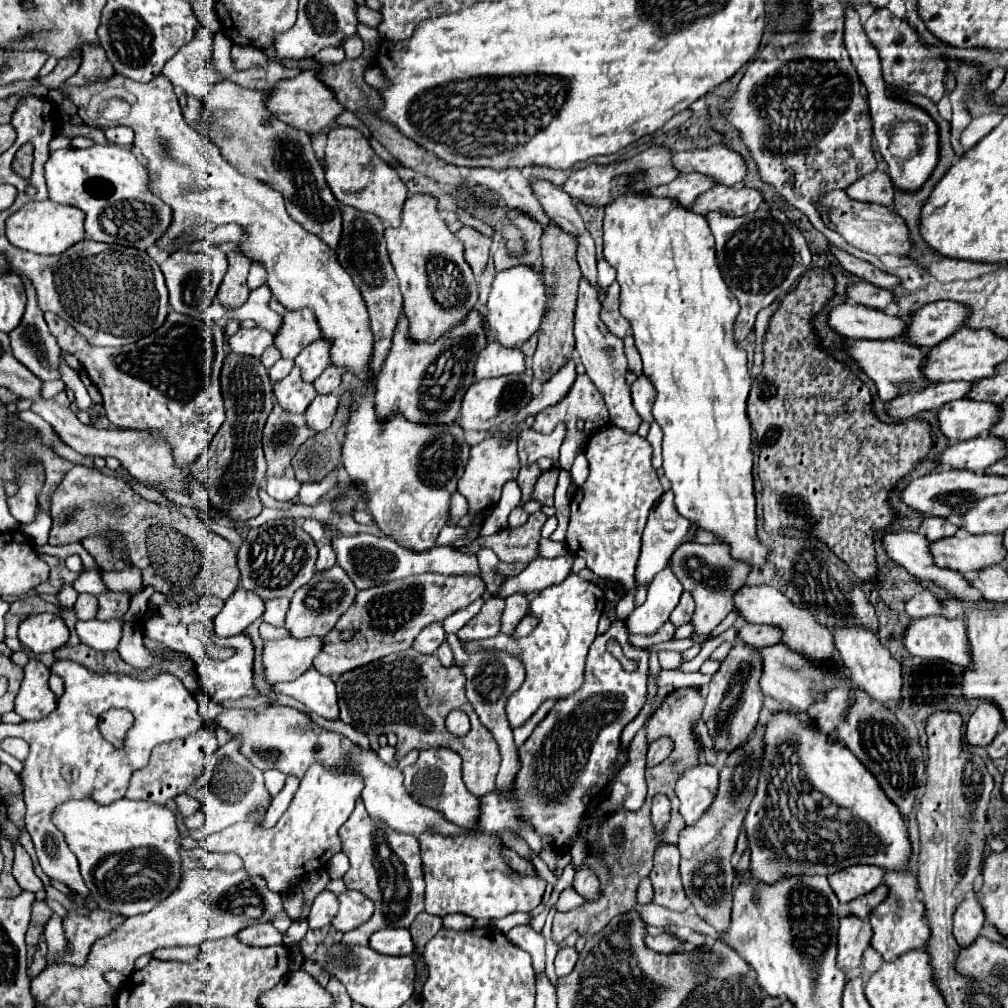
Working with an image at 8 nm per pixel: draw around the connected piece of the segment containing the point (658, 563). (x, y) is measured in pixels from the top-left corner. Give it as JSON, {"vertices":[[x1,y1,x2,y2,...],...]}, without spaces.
{"vertices":[[663,493,659,503,653,507,653,511,649,513,649,521,647,521,647,527,643,531,643,549,641,549,641,557,639,557,639,563,637,563,637,571,635,571,635,585,641,587,641,585,649,585,655,575,665,569,665,565,669,563,669,557,673,555,673,551,683,543,687,531,689,531,689,521,685,521,685,517,681,517,675,509,675,503,673,503,673,493]]}

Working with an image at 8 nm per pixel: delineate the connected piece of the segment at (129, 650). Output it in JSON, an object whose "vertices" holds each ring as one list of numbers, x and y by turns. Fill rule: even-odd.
{"vertices":[[123,623,123,637,117,651,125,663,141,670,157,663,157,657,143,645,143,635,139,633,137,623]]}

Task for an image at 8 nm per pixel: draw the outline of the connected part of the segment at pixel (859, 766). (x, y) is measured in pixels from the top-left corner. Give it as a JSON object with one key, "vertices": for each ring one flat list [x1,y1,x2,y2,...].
{"vertices":[[781,709,771,715,763,735,763,759,757,793,747,809,743,827,751,851,749,875,765,885,775,885,781,877,833,875,851,865,877,865,881,869,903,869,909,859,907,823,899,809,885,797,869,769,841,743,829,741,815,725,803,723,793,709]]}

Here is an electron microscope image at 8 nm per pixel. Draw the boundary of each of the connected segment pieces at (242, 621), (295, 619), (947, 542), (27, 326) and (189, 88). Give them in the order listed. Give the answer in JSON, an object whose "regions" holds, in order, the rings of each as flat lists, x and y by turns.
{"regions":[[[237,589,225,601,221,613,215,617,215,633,219,637,239,635,261,615,263,615,263,599,245,589]],[[335,565,325,573,315,573,313,579,301,589,297,589,297,593,293,595,283,627,295,639,325,637,333,629,337,619,345,613,345,609,353,603,353,597,355,597,355,585,339,565]],[[1001,535,993,537,945,537,929,545,933,561,941,569,953,569,959,573,973,573,979,565,1001,563]],[[23,277,23,283,25,283,25,293,27,293,27,309,25,309,25,317,21,319,21,325,17,325,17,329,13,329,9,333,9,339,11,339,11,349,13,349,13,355,35,375,39,377,41,381,53,381,53,379,61,379,61,373,59,373,59,363,61,363,61,349,55,341,55,337,49,333,49,327,43,319,43,313,37,305,37,293,35,293,35,287,31,283,31,279]],[[197,29,197,37,165,63,163,75,185,93,201,99,209,93,209,85,217,81,219,73,209,67,209,55,213,49,213,33,209,29]]]}

